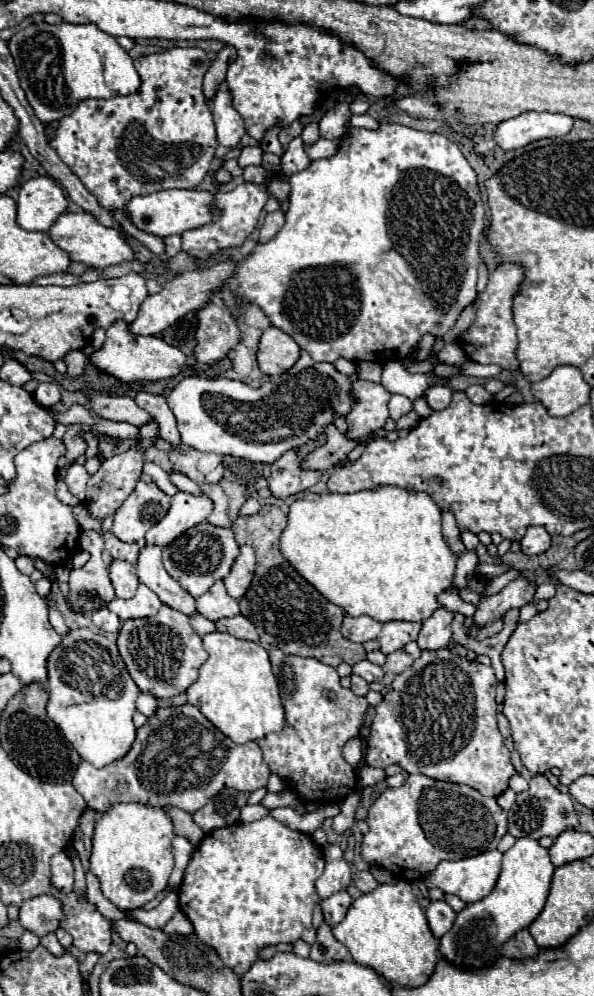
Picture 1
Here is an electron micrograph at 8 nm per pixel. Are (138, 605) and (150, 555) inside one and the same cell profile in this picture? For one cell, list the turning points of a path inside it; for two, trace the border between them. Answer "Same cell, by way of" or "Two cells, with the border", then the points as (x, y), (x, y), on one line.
Two cells, with the border (140, 583), (153, 590), (162, 604)

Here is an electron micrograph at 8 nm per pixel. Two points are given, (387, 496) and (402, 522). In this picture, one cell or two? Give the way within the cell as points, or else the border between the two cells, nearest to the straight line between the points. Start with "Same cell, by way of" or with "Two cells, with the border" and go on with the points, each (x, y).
Same cell, by way of (390, 509)

